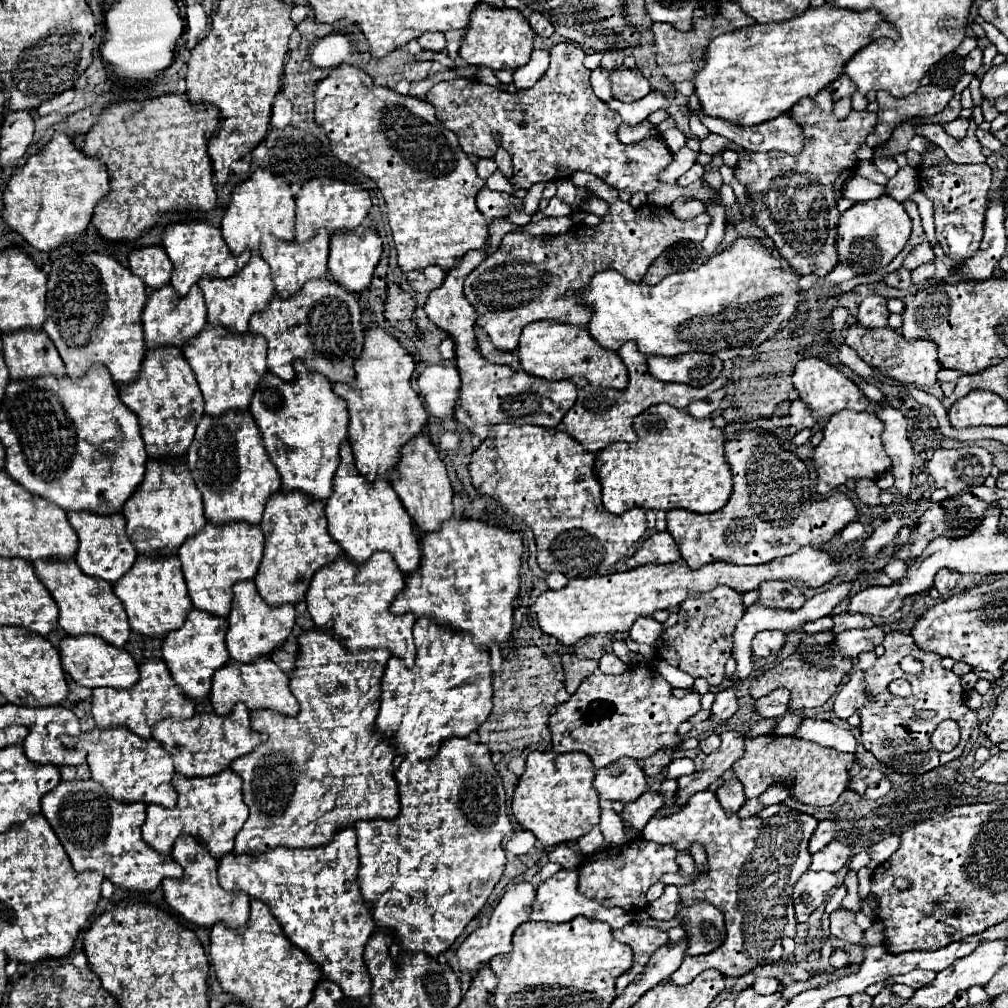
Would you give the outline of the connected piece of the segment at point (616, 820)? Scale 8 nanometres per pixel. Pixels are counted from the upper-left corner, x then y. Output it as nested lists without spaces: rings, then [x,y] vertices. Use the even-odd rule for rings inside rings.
[[[602,810],[598,826],[600,826],[604,842],[608,846],[624,844],[624,820],[620,814],[616,814],[614,810]]]

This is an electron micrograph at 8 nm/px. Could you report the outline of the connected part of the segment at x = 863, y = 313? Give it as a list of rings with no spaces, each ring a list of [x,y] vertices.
[[[870,294],[864,298],[864,302],[858,306],[858,320],[866,328],[880,328],[886,326],[888,322],[888,308],[886,308],[886,298],[880,294]]]

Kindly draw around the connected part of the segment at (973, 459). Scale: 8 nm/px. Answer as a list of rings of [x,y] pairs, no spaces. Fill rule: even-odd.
[[[964,446],[958,450],[936,450],[928,460],[928,474],[938,488],[946,488],[950,496],[984,484],[990,476],[992,456],[978,446]]]

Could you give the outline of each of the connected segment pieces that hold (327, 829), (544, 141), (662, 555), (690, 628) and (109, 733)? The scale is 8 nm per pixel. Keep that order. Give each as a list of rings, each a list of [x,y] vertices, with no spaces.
[[[312,630],[312,632],[304,632],[300,636],[300,662],[296,662],[296,674],[290,678],[290,690],[296,696],[296,700],[300,702],[300,712],[294,718],[270,712],[270,710],[258,710],[256,714],[250,714],[252,720],[252,728],[256,732],[262,732],[268,736],[266,742],[262,742],[256,750],[252,750],[252,754],[244,756],[244,758],[236,758],[236,762],[232,762],[232,770],[236,774],[240,774],[242,778],[242,794],[244,794],[244,802],[250,808],[250,816],[244,822],[242,830],[236,834],[236,846],[232,850],[232,854],[248,854],[248,856],[256,856],[262,854],[266,850],[272,850],[276,846],[286,846],[286,848],[318,848],[318,846],[326,846],[342,828],[354,826],[360,820],[394,820],[400,814],[400,806],[398,806],[398,798],[396,798],[396,778],[394,778],[394,768],[392,768],[392,760],[396,758],[396,752],[392,746],[388,746],[384,740],[380,740],[378,736],[374,736],[374,724],[376,724],[376,716],[378,716],[378,708],[380,708],[380,678],[384,674],[388,662],[388,654],[384,654],[384,650],[368,650],[368,652],[348,652],[344,650],[344,646],[340,646],[340,642],[336,642],[336,636],[322,632],[322,630]]]
[[[560,42],[550,48],[550,66],[546,74],[528,90],[506,92],[506,90],[496,90],[488,84],[480,84],[472,78],[456,78],[456,80],[436,84],[426,94],[426,100],[436,108],[436,118],[448,130],[462,132],[456,136],[458,136],[460,148],[466,154],[492,158],[498,146],[508,150],[508,154],[512,156],[516,188],[528,190],[534,182],[542,178],[560,180],[580,170],[580,172],[590,172],[602,178],[604,182],[618,188],[620,192],[628,192],[628,194],[634,194],[640,190],[644,194],[654,192],[656,188],[662,186],[662,182],[658,180],[658,174],[672,162],[672,154],[668,152],[666,144],[656,132],[636,144],[622,144],[618,140],[616,132],[620,126],[620,114],[608,108],[608,104],[596,98],[596,94],[592,92],[590,70],[584,68],[584,58],[586,58],[586,52],[576,42]]]
[[[654,532],[648,540],[642,542],[642,546],[628,558],[626,566],[636,568],[642,564],[670,564],[678,562],[680,550],[674,538],[668,532]]]
[[[718,586],[716,590],[698,594],[698,598],[686,598],[678,610],[678,624],[666,628],[660,638],[654,642],[654,648],[660,658],[680,668],[690,676],[702,676],[710,686],[718,686],[724,680],[724,666],[730,658],[730,640],[732,626],[744,614],[742,592],[730,590],[728,586]]]
[[[118,726],[108,730],[94,728],[92,732],[82,736],[82,742],[88,750],[86,762],[90,766],[90,778],[98,782],[108,796],[112,796],[118,802],[144,802],[158,804],[164,808],[176,806],[176,790],[170,784],[174,776],[172,758],[168,752],[164,752],[164,748],[158,746],[154,738],[142,740],[130,730]]]

